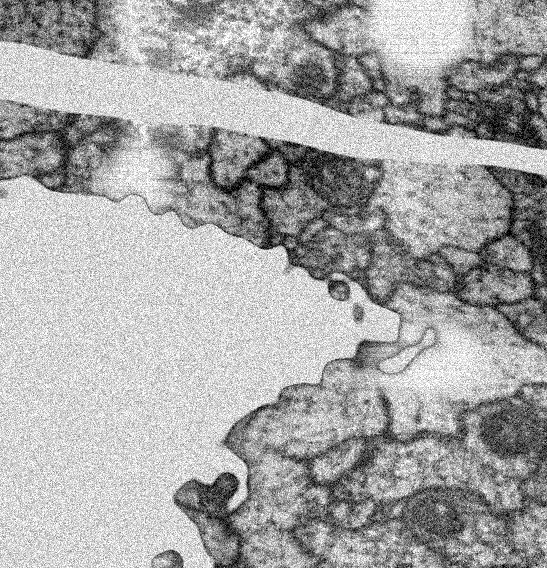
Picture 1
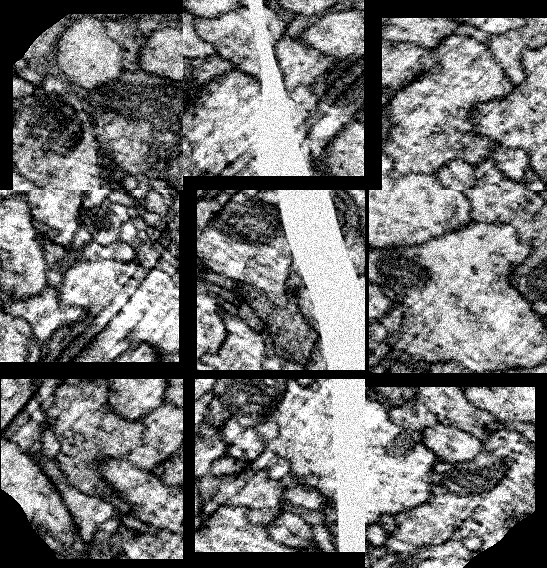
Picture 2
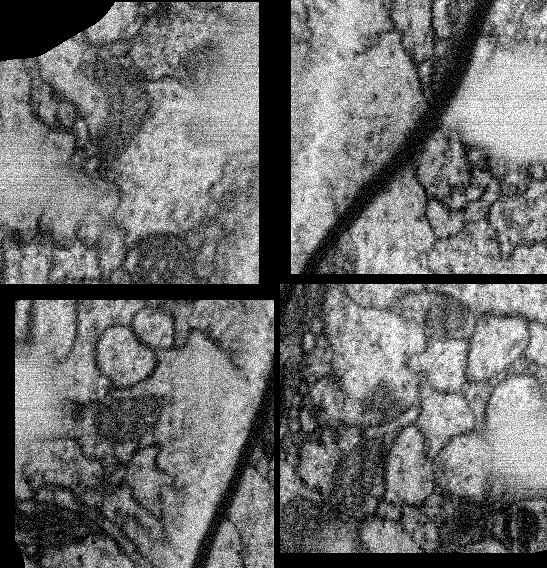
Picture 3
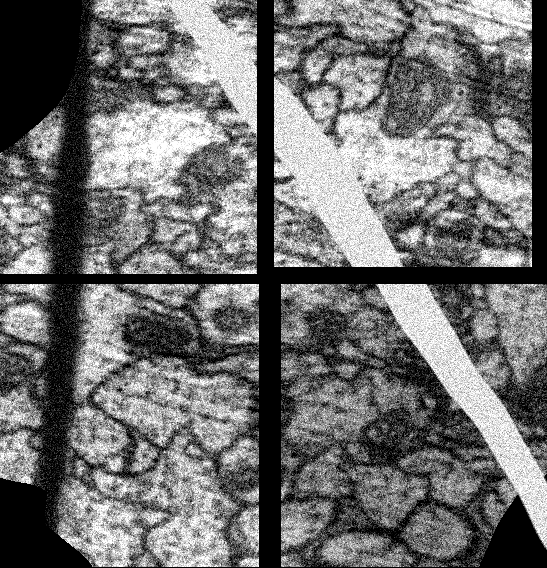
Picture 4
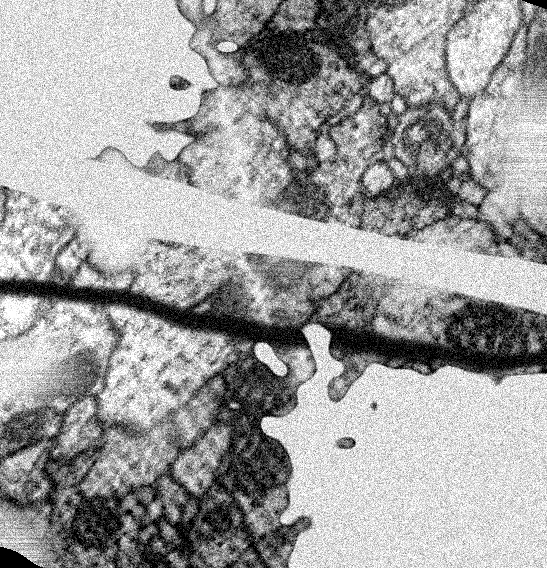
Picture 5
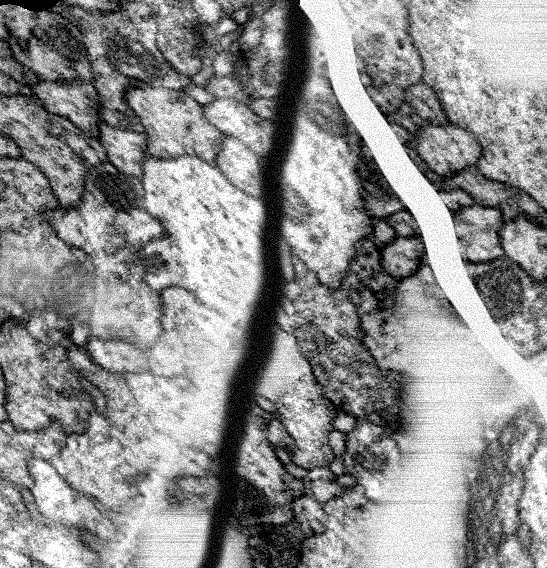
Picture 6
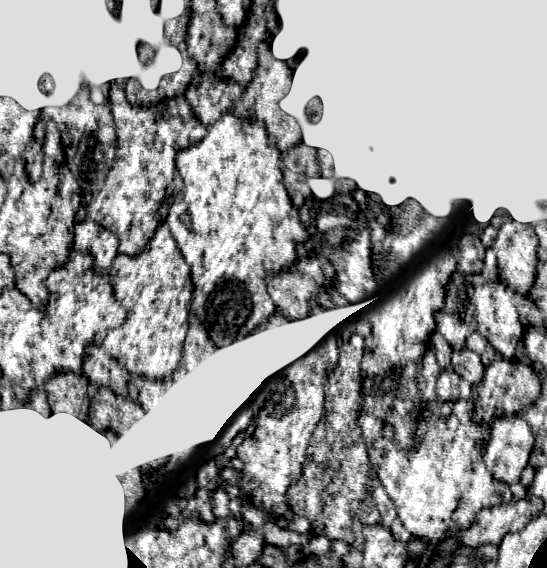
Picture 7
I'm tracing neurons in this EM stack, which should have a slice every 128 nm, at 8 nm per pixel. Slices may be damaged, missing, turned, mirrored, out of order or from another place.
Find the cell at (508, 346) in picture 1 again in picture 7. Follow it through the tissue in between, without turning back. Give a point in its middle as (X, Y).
(234, 223)

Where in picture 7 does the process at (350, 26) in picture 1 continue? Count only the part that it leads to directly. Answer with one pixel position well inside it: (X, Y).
(505, 455)

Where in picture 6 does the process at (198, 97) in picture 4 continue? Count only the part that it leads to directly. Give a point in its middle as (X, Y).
(384, 194)

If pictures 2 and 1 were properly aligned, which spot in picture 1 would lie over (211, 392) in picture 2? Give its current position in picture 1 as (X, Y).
(288, 157)

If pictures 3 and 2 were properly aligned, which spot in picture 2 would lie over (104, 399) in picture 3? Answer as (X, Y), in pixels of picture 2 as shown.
(74, 392)

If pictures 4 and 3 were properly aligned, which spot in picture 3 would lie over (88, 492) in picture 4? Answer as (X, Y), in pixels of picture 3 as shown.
(496, 179)

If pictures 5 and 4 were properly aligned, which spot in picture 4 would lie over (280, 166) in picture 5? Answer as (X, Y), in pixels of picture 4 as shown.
(328, 361)

